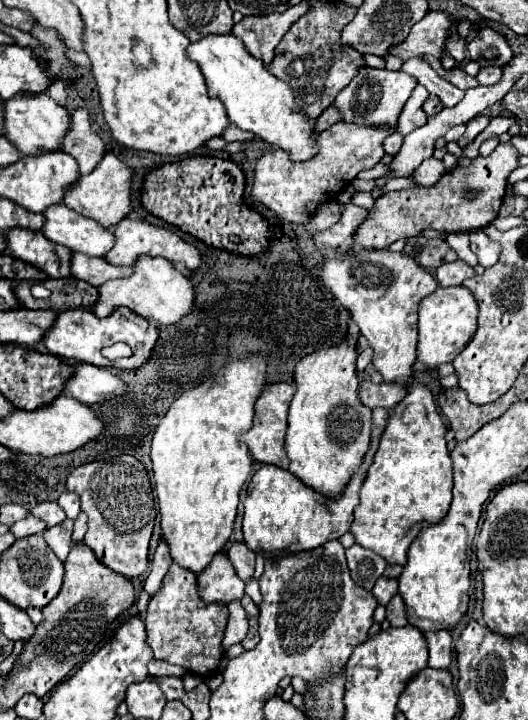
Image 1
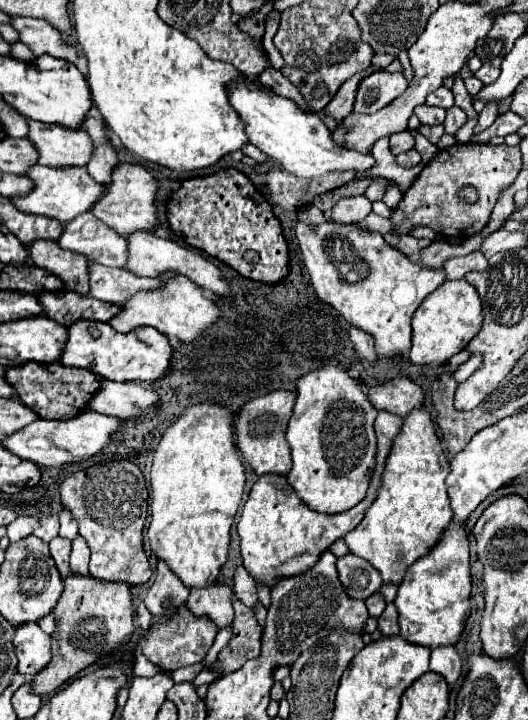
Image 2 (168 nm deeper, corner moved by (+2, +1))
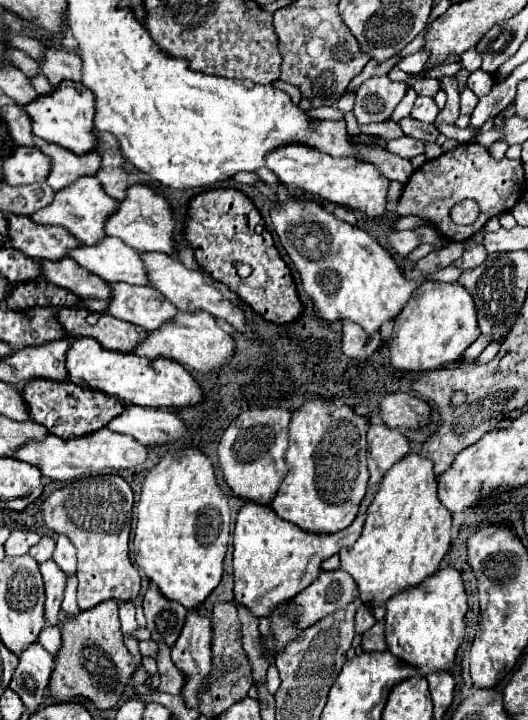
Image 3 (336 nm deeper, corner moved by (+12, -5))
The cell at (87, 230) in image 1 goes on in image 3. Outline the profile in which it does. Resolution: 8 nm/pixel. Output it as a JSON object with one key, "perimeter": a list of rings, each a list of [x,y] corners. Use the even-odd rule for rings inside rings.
{"perimeter":[[[106,236],[100,244],[82,244],[68,250],[68,256],[106,282],[148,284],[140,252],[124,244],[120,238]]]}

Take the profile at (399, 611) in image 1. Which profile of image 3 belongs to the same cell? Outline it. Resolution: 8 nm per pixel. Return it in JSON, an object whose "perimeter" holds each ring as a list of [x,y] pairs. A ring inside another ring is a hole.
{"perimeter":[[[384,620],[376,622],[368,632],[362,634],[362,648],[368,650],[368,652],[382,652],[382,650],[386,650]]]}

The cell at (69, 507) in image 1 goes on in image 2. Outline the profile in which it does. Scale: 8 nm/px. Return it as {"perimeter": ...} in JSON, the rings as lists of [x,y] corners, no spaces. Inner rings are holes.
{"perimeter":[[[70,510],[60,512],[60,536],[68,540],[74,540],[78,536],[78,524],[74,522]]]}

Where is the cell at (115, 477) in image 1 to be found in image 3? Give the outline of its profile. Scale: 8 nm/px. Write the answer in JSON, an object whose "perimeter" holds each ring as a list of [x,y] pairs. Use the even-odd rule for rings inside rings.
{"perimeter":[[[118,474],[74,480],[54,490],[42,504],[42,516],[52,532],[66,534],[78,550],[78,606],[88,610],[108,598],[134,600],[140,592],[140,572],[128,556],[132,488]]]}

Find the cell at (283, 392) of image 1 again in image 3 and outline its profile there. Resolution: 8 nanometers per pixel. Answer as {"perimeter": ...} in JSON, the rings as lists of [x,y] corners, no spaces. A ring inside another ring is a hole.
{"perimeter":[[[286,408],[246,410],[232,420],[218,444],[218,458],[224,478],[236,496],[260,504],[272,502],[280,482],[288,472],[284,462],[284,452],[288,448],[288,424],[290,412]]]}

